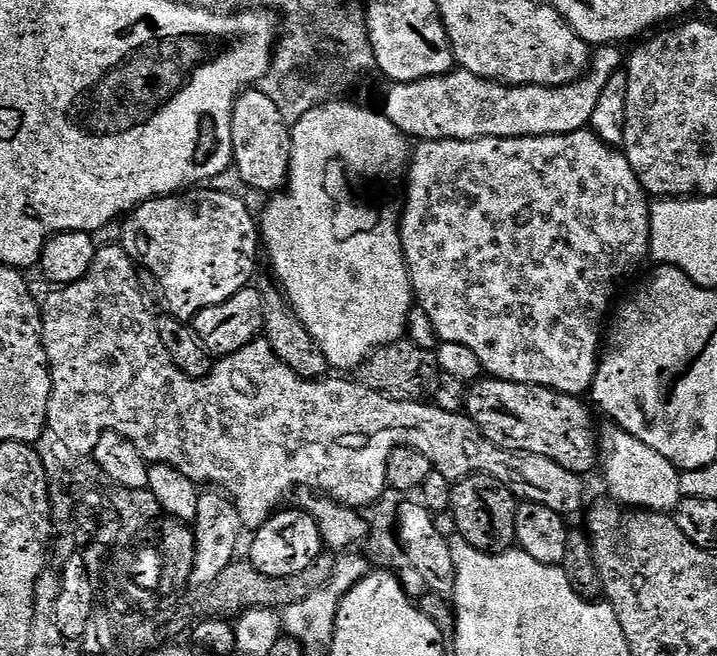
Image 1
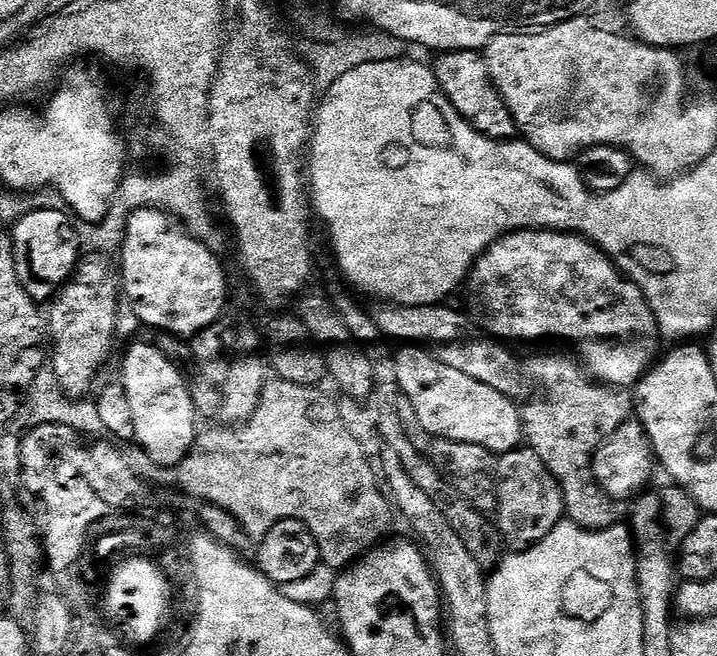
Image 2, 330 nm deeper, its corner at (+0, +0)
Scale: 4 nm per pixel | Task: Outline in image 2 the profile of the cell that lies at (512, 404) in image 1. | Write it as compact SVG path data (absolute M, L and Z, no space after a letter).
M404 346L395 353L401 393L410 400L423 429L438 440L474 442L497 454L513 452L525 443L524 418L517 401L504 396L486 382L446 366L424 346Z

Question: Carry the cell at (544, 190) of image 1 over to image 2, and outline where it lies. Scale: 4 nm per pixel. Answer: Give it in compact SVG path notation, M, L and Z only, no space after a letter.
M524 228L520 232L508 232L500 240L495 240L483 256L477 258L466 281L466 288L476 295L478 303L484 304L480 312L485 316L484 324L493 332L489 332L493 337L504 342L512 342L508 340L569 340L576 347L575 355L584 365L588 375L593 380L614 388L628 390L639 384L641 376L657 359L656 351L659 350L660 344L662 345L660 327L654 318L654 310L650 310L650 302L646 302L640 287L633 280L622 275L616 263L601 250L599 244L592 243L584 235L576 232L557 232L551 228Z

